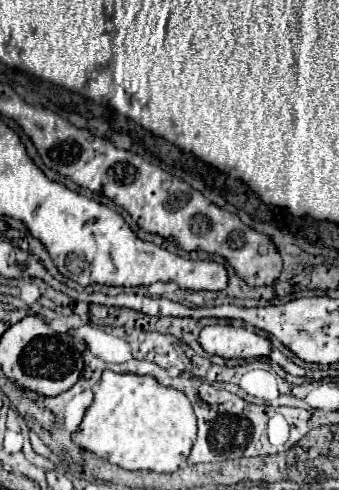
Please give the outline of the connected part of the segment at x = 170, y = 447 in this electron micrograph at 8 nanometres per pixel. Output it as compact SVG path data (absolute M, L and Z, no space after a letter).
M106 370L94 392L94 402L86 410L80 428L72 434L72 440L124 470L172 474L190 456L196 440L196 416L180 390L164 388L150 376Z

